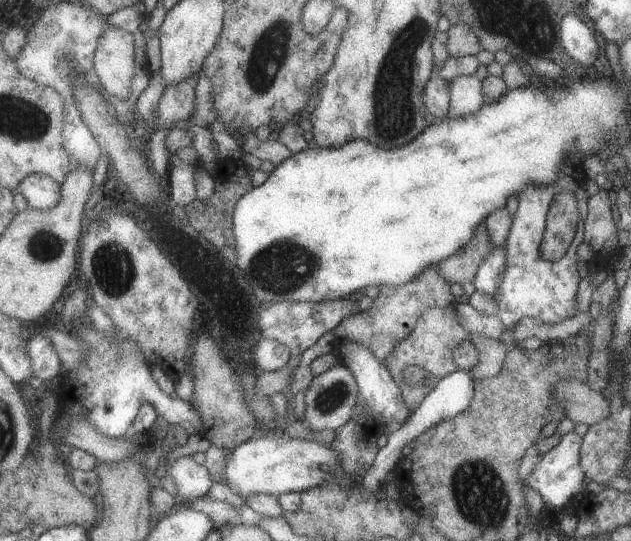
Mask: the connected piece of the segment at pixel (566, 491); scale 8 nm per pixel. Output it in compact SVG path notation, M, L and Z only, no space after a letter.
M573 430L565 433L553 448L550 448L546 453L539 456L538 463L532 465L529 477L524 480L527 486L535 489L541 495L547 508L562 508L570 499L575 498L579 493L584 491L587 479L583 475L581 465L579 465L581 443L582 438L574 433Z

